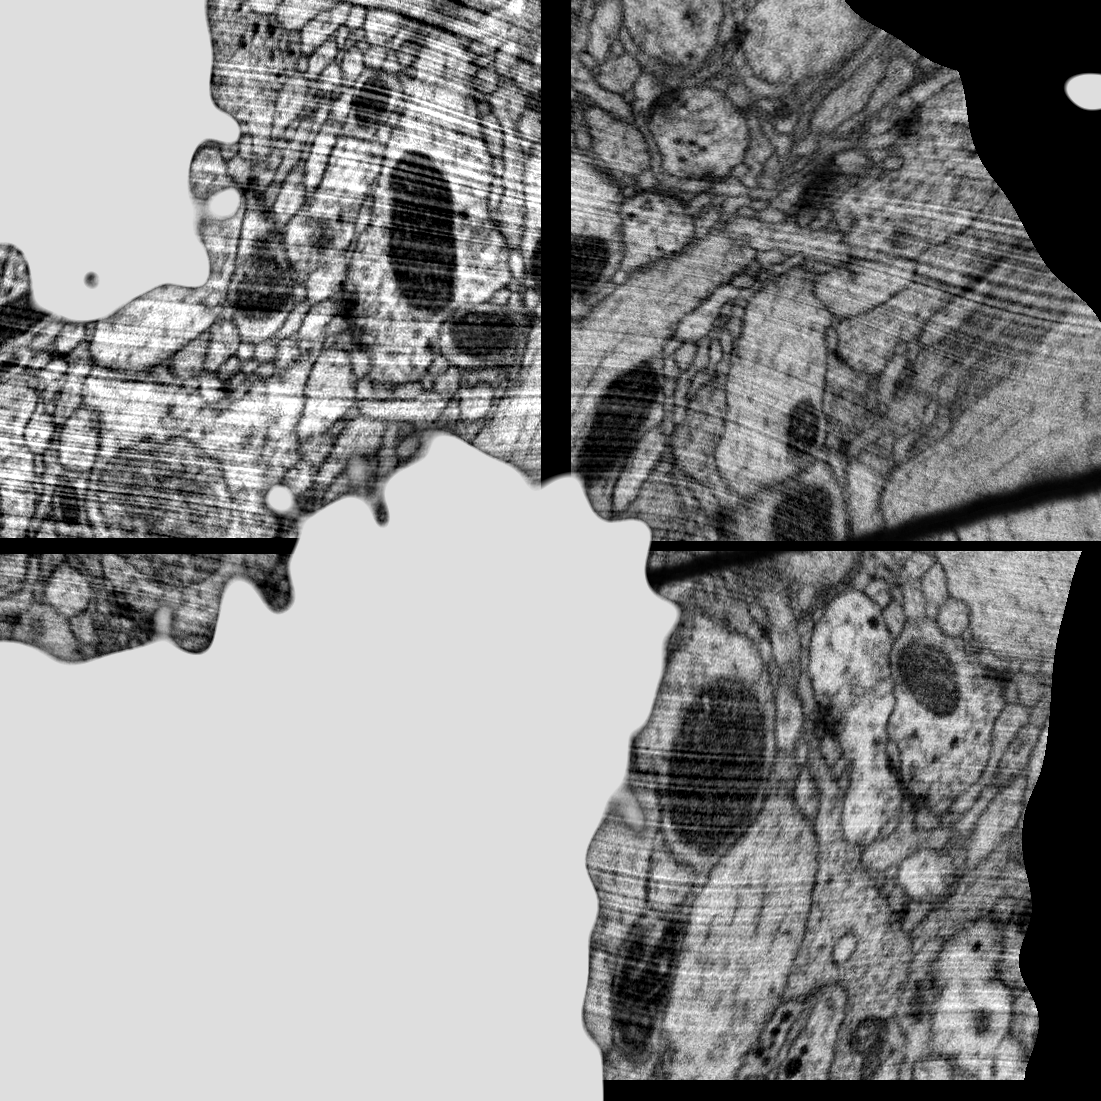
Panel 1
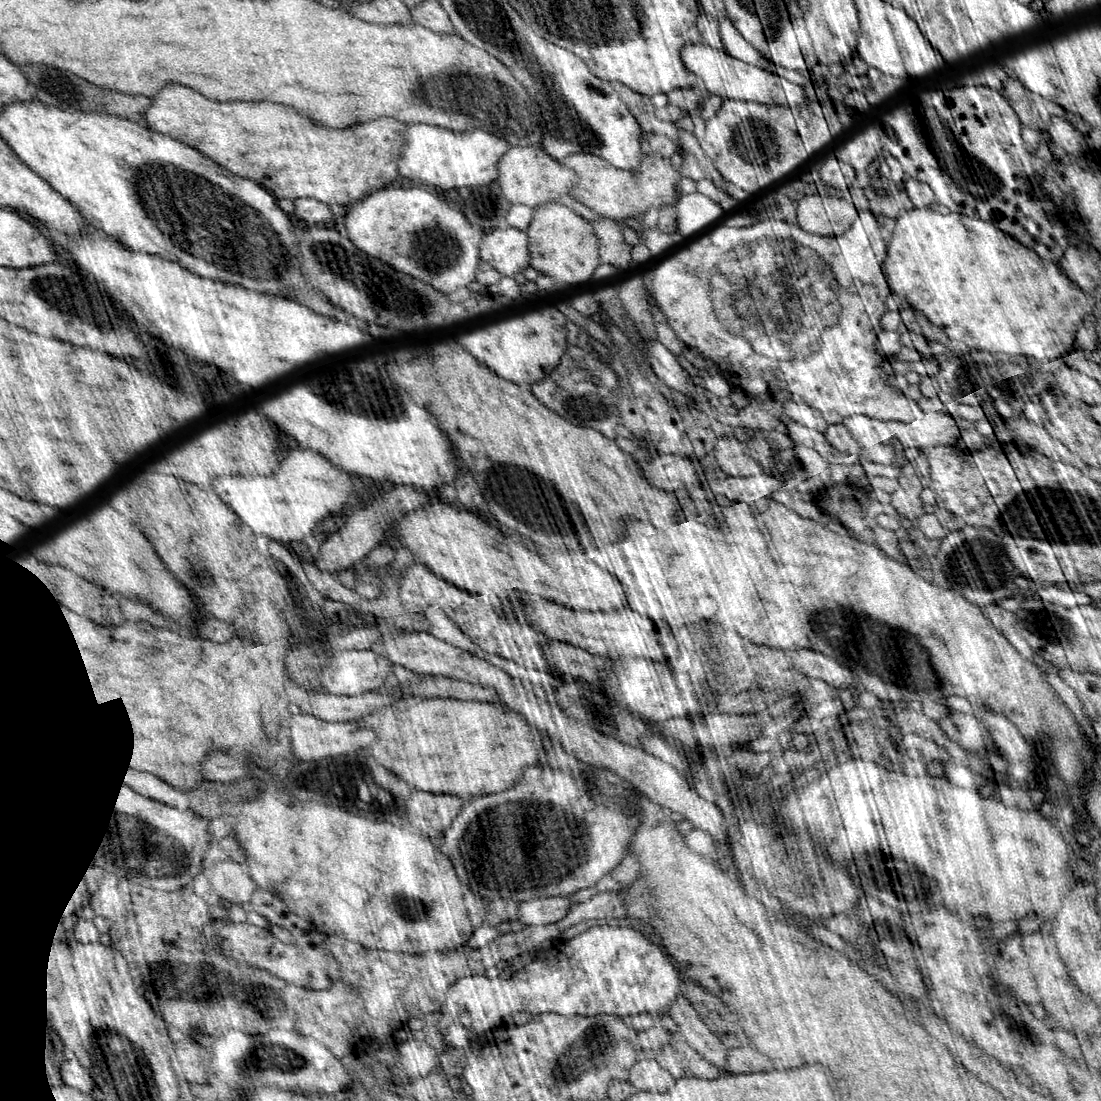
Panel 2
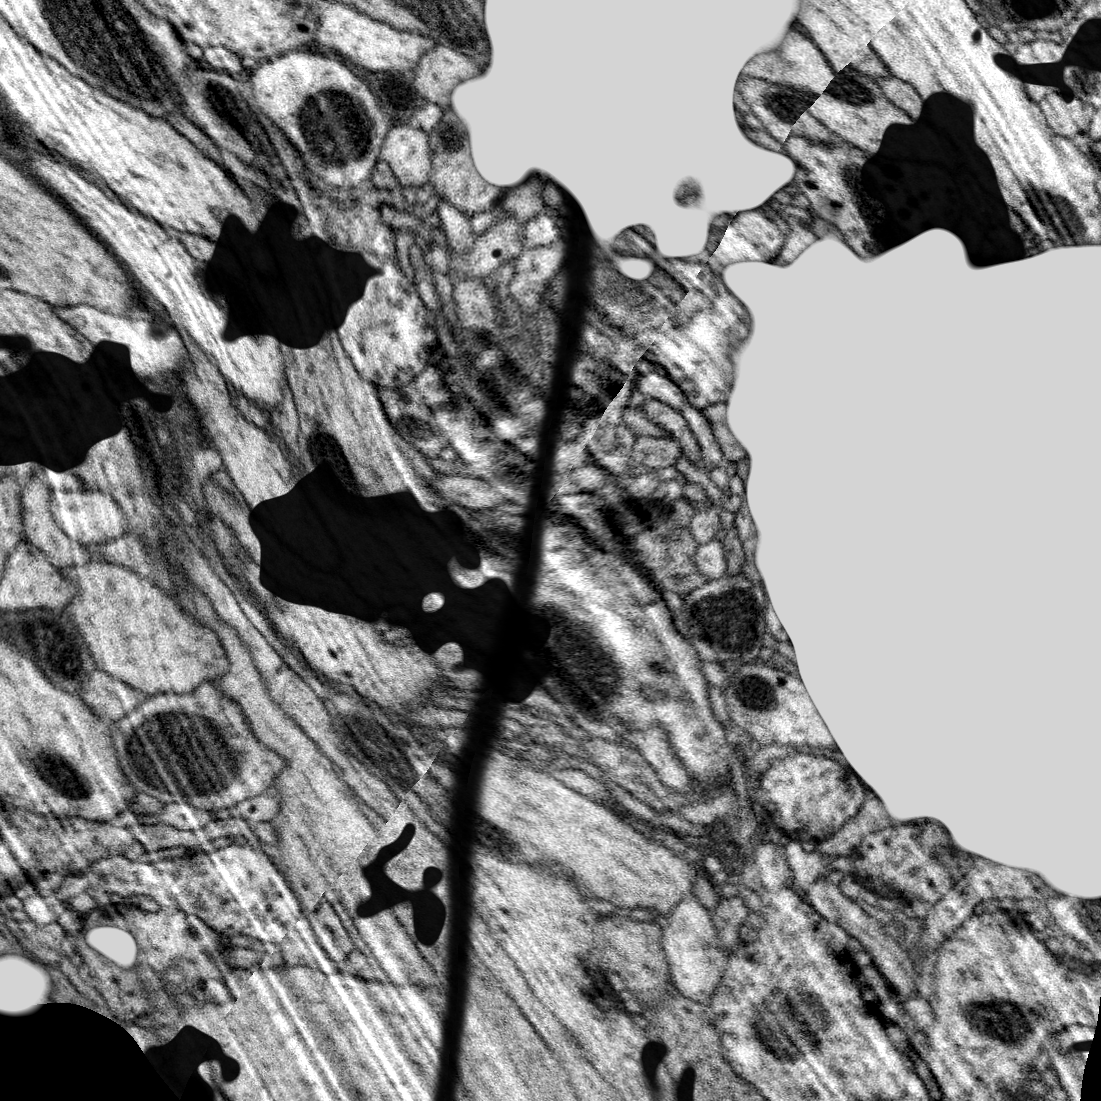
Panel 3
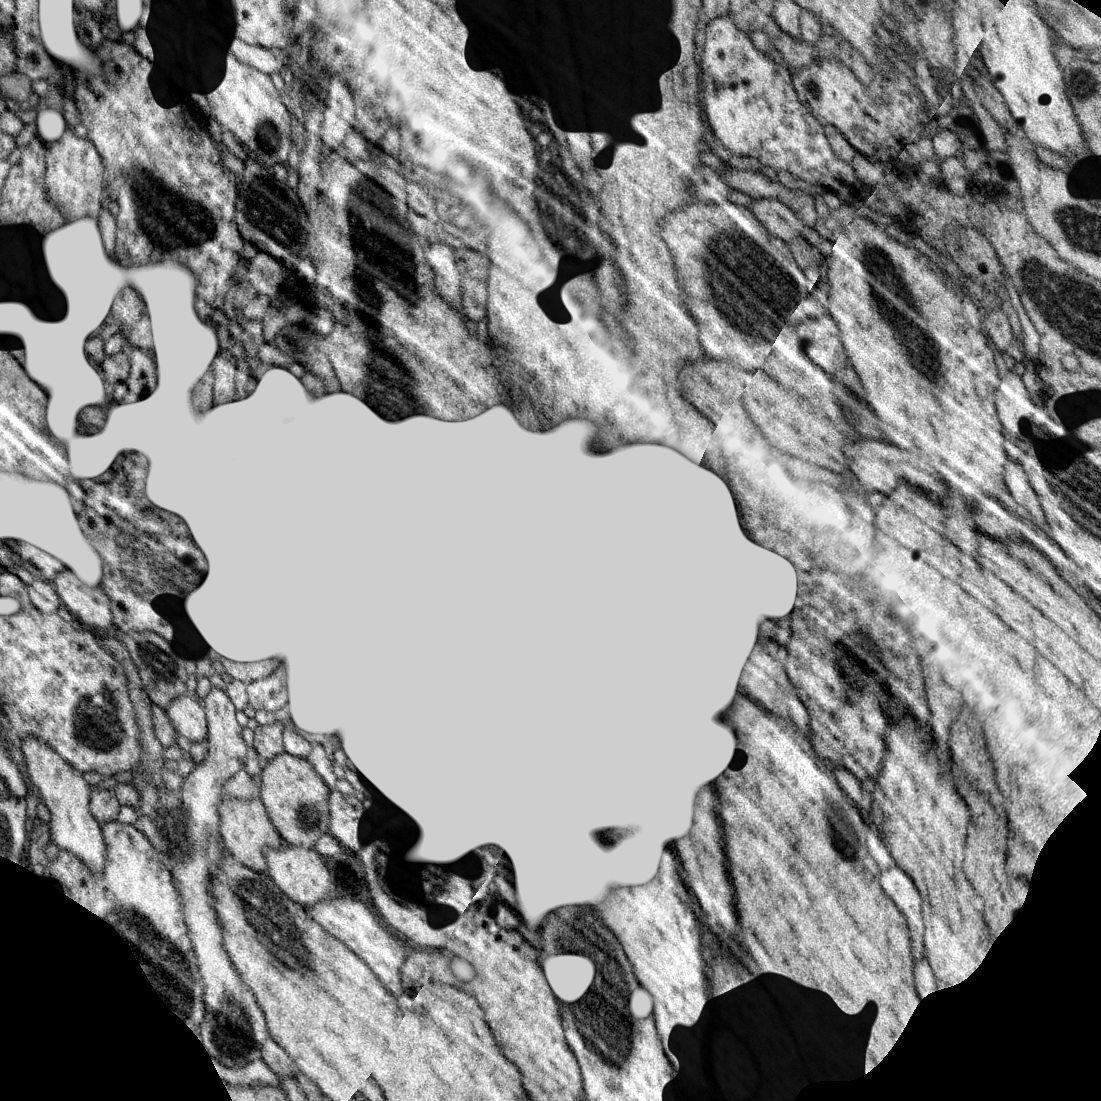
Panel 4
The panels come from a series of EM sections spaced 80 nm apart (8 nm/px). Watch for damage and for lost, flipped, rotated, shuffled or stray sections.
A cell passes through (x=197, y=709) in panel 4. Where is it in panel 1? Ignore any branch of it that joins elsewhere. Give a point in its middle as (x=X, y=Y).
(x=69, y=594)

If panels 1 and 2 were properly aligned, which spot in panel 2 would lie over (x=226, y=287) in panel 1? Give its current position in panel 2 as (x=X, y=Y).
(x=980, y=345)

